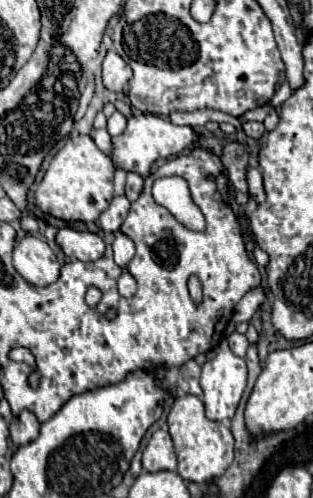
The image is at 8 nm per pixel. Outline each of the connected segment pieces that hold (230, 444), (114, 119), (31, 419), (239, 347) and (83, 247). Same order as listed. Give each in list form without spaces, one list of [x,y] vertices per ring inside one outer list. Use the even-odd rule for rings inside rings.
[[[186,394],[176,396],[168,412],[168,428],[178,454],[178,474],[188,482],[206,482],[220,476],[234,460],[234,438],[222,422],[208,420],[200,398]]]
[[[114,112],[114,114],[108,118],[108,132],[110,132],[110,136],[122,134],[124,128],[126,128],[126,118],[124,118],[120,112]]]
[[[24,410],[20,416],[10,420],[10,440],[16,448],[30,444],[30,440],[36,440],[38,430],[40,430],[40,422],[28,410]]]
[[[232,332],[232,334],[228,334],[228,336],[226,336],[226,340],[228,340],[228,346],[230,346],[230,350],[232,350],[236,356],[240,356],[240,358],[244,358],[244,356],[246,356],[248,340],[246,340],[246,336],[244,336],[244,334]]]
[[[60,228],[56,234],[56,244],[68,258],[90,262],[104,254],[104,240],[92,232],[78,232],[72,228]]]

